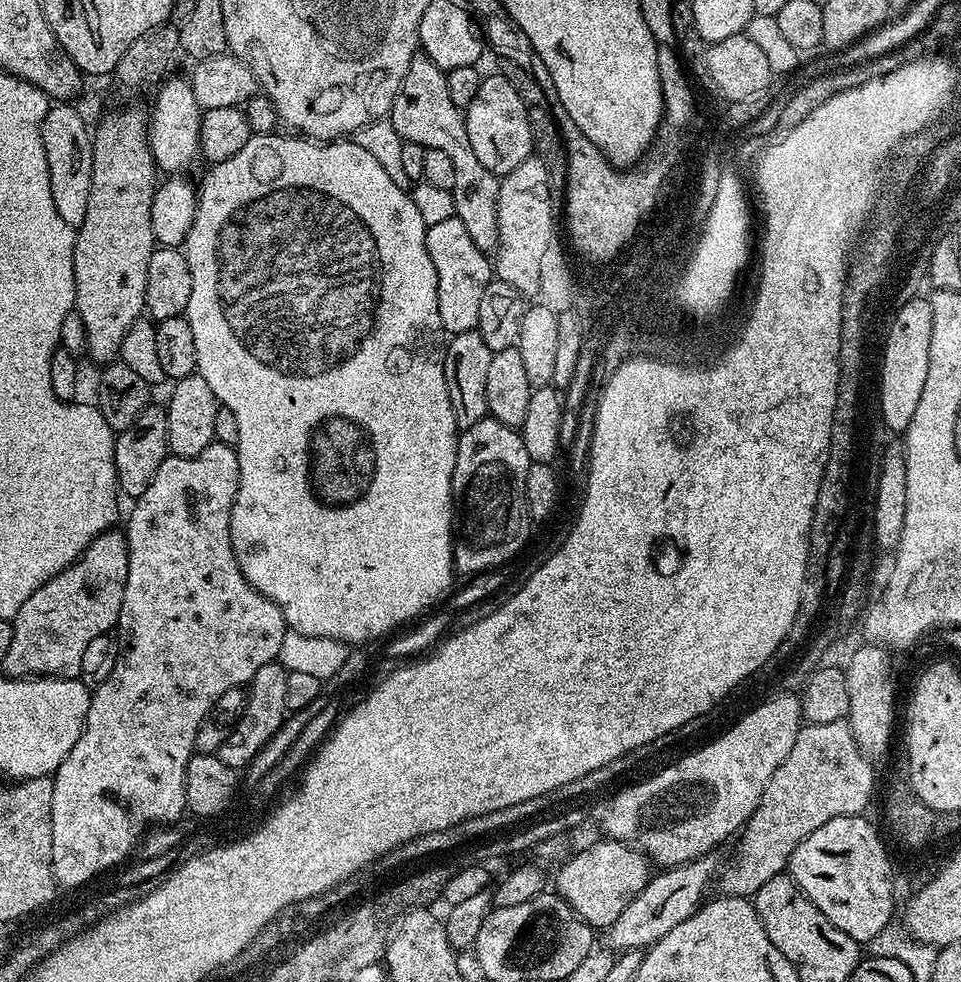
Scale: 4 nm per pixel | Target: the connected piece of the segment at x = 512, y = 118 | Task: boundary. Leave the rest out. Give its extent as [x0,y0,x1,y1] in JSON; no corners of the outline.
[464,77,533,177]

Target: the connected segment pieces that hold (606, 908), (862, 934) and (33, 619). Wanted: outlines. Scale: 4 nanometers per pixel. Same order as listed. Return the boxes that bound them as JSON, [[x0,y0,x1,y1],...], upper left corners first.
[[555,838,650,930],[787,815,894,942],[2,530,128,680]]

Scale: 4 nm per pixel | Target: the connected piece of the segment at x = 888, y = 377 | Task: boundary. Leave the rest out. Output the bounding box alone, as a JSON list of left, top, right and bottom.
[878,294,934,433]

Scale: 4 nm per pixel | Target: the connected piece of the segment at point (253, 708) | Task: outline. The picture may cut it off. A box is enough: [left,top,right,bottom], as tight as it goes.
[218,662,289,770]

